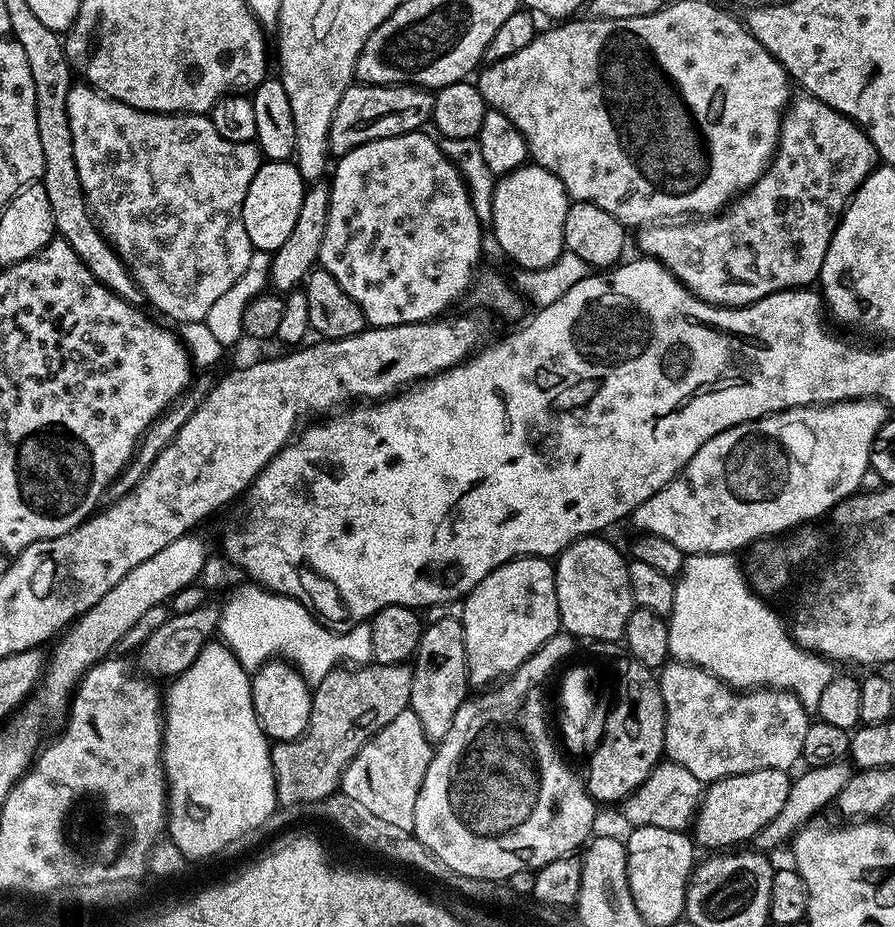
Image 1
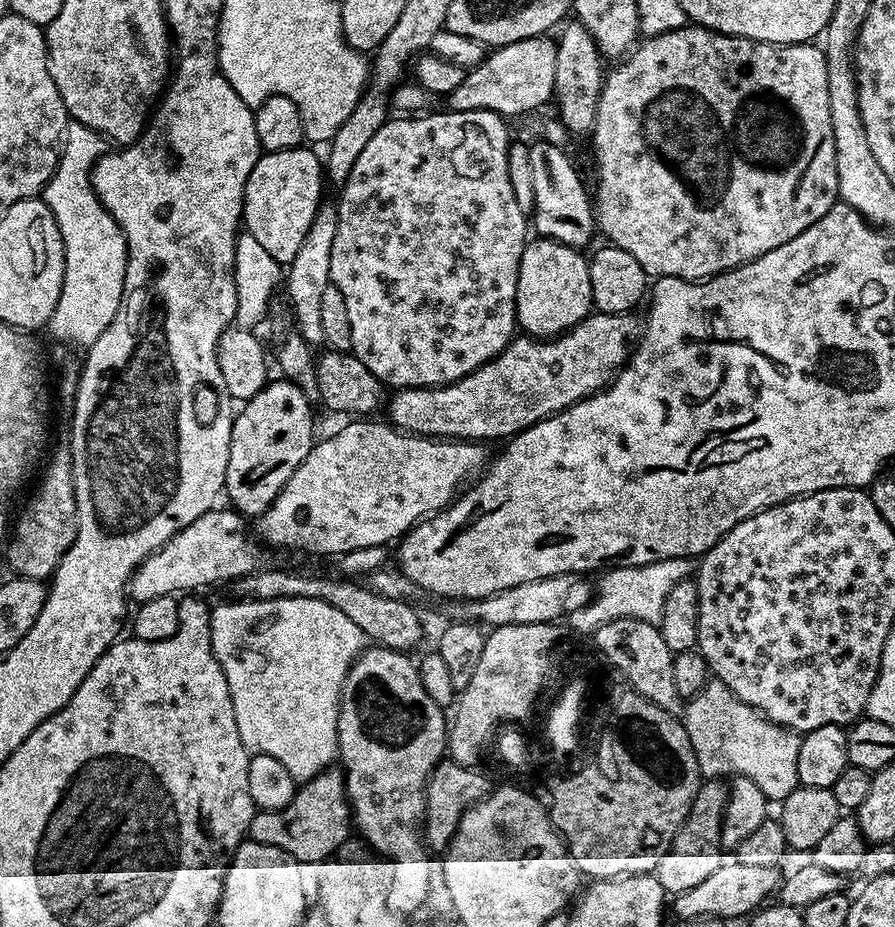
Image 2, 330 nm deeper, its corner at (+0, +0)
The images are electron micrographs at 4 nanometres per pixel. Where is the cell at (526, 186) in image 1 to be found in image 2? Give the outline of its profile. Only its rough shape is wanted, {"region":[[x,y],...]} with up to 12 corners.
{"region":[[529,239],[517,325],[551,338],[594,308],[581,249]]}

